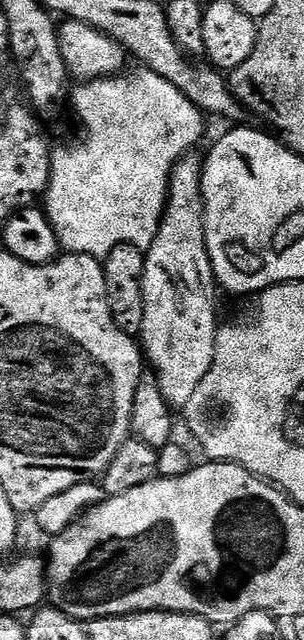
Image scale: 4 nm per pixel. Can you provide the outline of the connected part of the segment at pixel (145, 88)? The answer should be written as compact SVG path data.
M143 67L138 70L140 73L131 73L128 77L119 77L123 75L104 75L98 79L88 80L86 83L79 83L73 89L73 113L79 116L81 124L87 128L87 138L80 145L75 145L72 149L56 148L51 154L51 178L47 184L45 194L45 212L53 231L57 235L60 246L67 253L88 253L91 257L100 259L109 255L113 247L118 245L136 245L138 249L146 251L153 243L153 239L159 230L159 221L163 218L163 208L167 205L167 188L173 167L192 152L191 149L203 137L204 114L200 113L199 108L193 104L173 83L161 79L161 75L152 73L150 69Z

